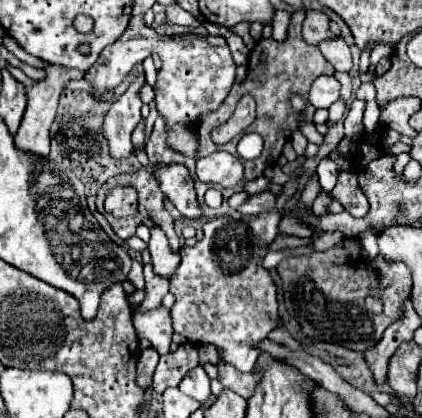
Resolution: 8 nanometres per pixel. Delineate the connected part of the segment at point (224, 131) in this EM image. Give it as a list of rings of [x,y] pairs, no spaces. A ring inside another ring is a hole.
[[[242,96],[232,118],[224,126],[220,126],[212,132],[212,140],[216,144],[224,144],[224,142],[232,140],[236,134],[242,134],[254,122],[254,118],[256,118],[256,108],[254,108],[252,96]]]

